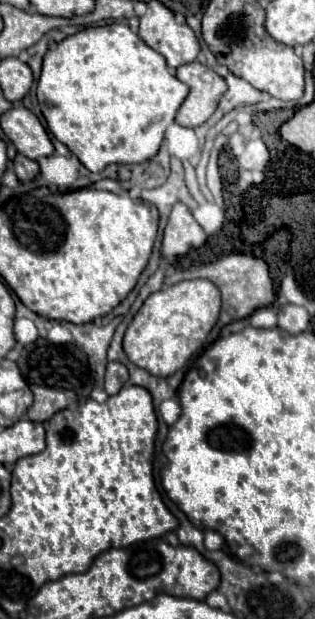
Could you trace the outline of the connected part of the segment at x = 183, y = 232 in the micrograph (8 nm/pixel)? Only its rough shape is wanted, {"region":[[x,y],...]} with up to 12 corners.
{"region":[[175,203],[161,257],[185,255],[207,235],[183,203]]}

